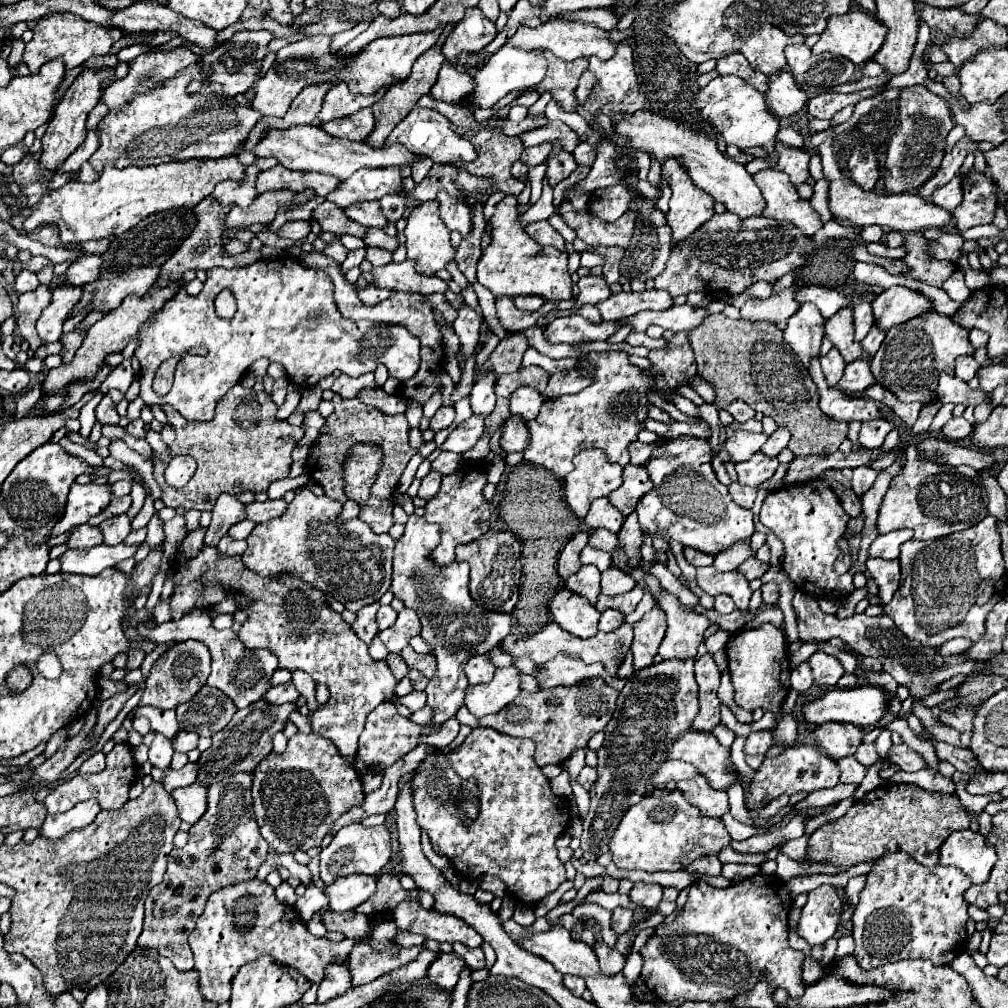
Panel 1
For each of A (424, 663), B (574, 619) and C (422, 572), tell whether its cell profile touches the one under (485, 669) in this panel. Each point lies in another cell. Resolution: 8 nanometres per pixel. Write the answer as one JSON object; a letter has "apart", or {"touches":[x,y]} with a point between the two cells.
{"A":"apart","B":"apart","C":{"touches":[466,662]}}

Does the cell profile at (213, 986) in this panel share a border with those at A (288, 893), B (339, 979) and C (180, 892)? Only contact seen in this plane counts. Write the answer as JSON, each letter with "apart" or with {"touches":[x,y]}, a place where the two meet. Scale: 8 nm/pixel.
{"A":{"touches":[280,900]},"B":{"touches":[325,967]},"C":{"touches":[203,911]}}

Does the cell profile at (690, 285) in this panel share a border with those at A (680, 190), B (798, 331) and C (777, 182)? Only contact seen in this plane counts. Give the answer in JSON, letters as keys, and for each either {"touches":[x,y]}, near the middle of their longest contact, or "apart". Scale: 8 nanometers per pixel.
{"A":{"touches":[694,230]},"B":"apart","C":{"touches":[790,225]}}

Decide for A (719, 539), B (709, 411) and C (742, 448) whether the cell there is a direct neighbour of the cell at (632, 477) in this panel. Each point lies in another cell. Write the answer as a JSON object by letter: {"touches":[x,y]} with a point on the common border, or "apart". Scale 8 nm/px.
{"A":{"touches":[648,490]},"B":"apart","C":"apart"}

